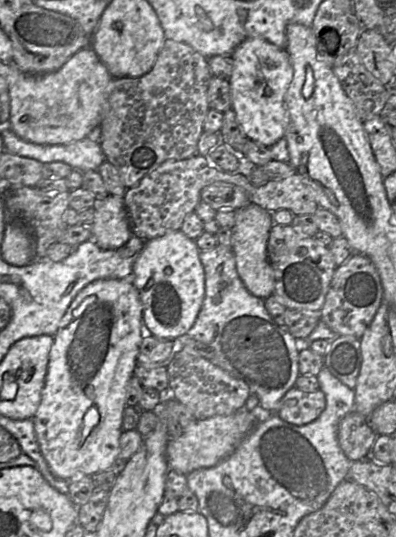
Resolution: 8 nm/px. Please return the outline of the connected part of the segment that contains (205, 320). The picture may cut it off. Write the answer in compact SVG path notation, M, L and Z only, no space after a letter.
M217 244L211 250L200 250L199 258L205 272L205 294L200 312L187 336L210 346L215 352L215 364L234 378L245 382L259 399L262 412L276 413L284 395L299 377L300 343L286 328L278 326L267 312L264 299L252 295L240 279L231 246Z

